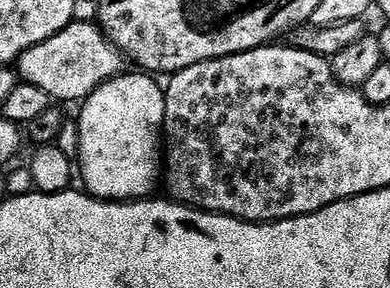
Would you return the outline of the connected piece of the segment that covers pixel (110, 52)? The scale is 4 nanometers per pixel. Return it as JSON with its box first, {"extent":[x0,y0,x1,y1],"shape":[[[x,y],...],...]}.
{"extent":[17,21,125,103],"shape":[[[94,21],[70,22],[57,36],[49,36],[41,44],[29,48],[20,56],[17,69],[20,79],[41,88],[52,100],[78,103],[88,98],[101,84],[119,77],[125,59],[118,48],[103,35]]]}

